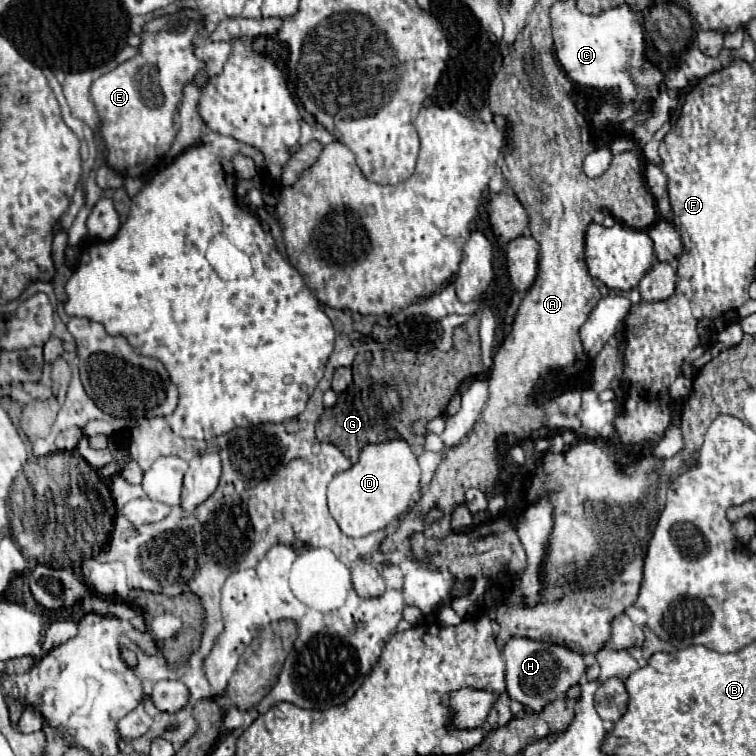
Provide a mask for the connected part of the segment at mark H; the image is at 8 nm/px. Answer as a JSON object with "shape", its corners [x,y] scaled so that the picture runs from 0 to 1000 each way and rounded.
{"shape":[[[679,843],[665,856],[668,869],[668,901],[671,901],[671,917],[676,925],[687,927],[697,938],[713,943],[721,933],[731,930],[739,919],[750,917],[753,909],[763,906],[766,898],[774,893],[774,877],[771,866],[729,851],[713,851],[705,845],[689,845]]]}

